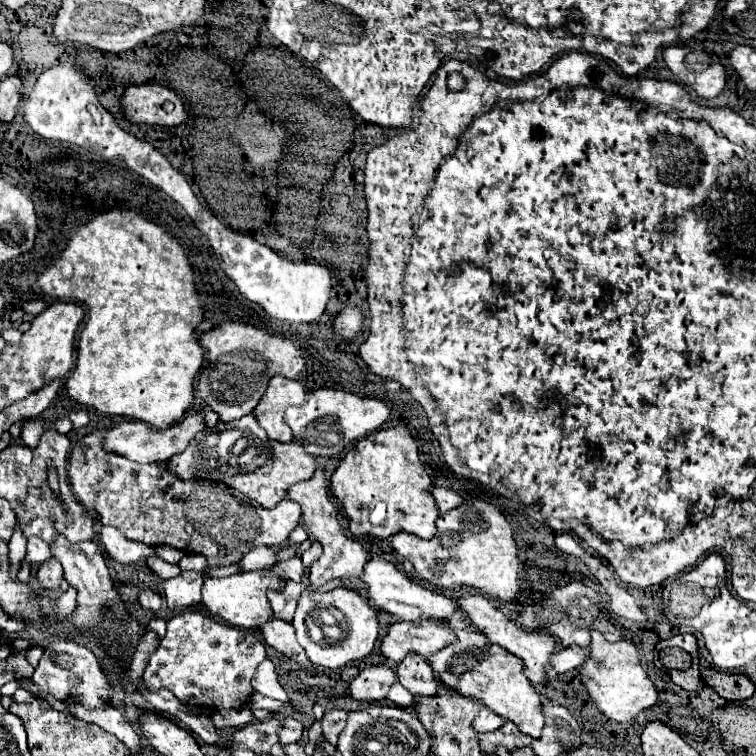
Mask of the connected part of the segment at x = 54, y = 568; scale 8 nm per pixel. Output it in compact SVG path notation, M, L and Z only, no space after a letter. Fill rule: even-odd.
M50 558L44 564L40 564L40 568L38 568L38 580L40 580L40 584L44 588L48 588L48 590L58 588L60 582L62 582L62 578L64 578L64 572L62 572L62 566L60 566L60 562L56 558Z

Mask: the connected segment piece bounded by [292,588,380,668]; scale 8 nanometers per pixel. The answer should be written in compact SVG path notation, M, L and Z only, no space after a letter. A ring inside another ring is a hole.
M336 588L336 590L330 590L330 592L302 592L300 600L298 600L298 608L296 608L296 614L294 614L294 620L292 620L294 628L296 628L296 636L298 636L298 642L300 646L306 650L308 658L318 664L318 666L326 666L326 668L342 668L350 662L356 662L356 660L362 660L366 658L368 654L372 654L374 650L374 644L378 640L378 630L380 630L380 622L378 622L378 616L376 612L368 606L368 602L354 590L350 588ZM316 608L338 608L342 614L344 614L344 620L346 620L346 626L348 626L348 634L342 642L334 644L334 646L322 646L322 644L316 644L312 642L310 634L308 634L308 628L306 628L306 616L316 610Z

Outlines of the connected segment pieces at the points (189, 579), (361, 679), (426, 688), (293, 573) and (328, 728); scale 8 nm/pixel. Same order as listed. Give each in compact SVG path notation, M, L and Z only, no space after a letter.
M186 572L186 574L163 581L162 588L168 607L179 613L198 606L204 578L206 578L206 572Z
M368 666L350 682L350 696L362 702L382 700L388 688L396 682L392 668L388 666Z
M410 652L402 662L398 662L396 676L398 682L414 696L436 694L436 680L432 674L432 666L424 656Z
M292 558L292 560L286 560L286 562L276 562L276 564L272 566L272 570L274 570L276 574L284 574L286 578L290 578L290 580L294 580L294 582L302 582L304 572L306 572L308 568L304 568L304 564L302 564L300 558Z
M330 710L330 712L324 714L324 718L322 718L322 734L332 746L338 744L338 734L344 730L346 720L348 720L346 710Z

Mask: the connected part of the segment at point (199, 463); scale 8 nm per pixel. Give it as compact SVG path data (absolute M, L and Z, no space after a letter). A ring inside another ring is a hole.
M248 414L240 422L234 422L234 428L238 426L240 430L240 440L234 442L234 446L228 448L226 456L212 456L212 442L210 440L220 440L220 430L214 430L212 434L200 434L192 444L180 454L172 456L168 462L168 468L180 478L210 478L216 482L224 482L246 496L254 498L260 506L264 508L274 508L280 500L284 500L288 488L296 482L308 480L314 476L318 470L316 456L308 454L302 444L298 442L288 442L288 444L276 444L266 438L264 428L258 424L258 420Z

